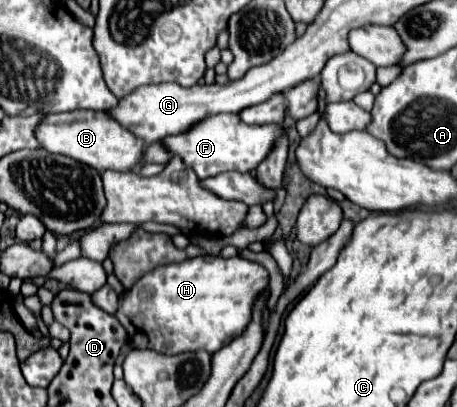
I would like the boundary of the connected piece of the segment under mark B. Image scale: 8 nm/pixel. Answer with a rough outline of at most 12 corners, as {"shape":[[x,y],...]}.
{"shape":[[104,111],[44,115],[42,149],[96,171],[140,165],[144,141]]}

